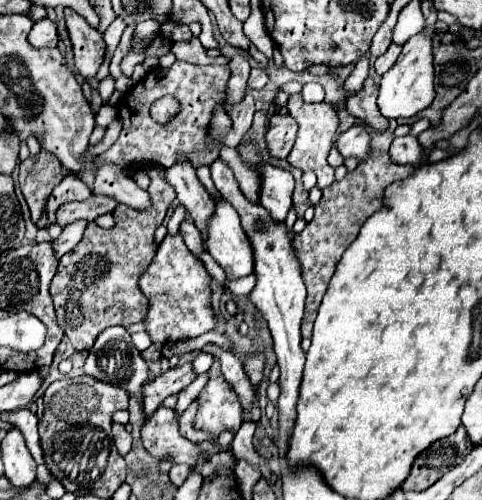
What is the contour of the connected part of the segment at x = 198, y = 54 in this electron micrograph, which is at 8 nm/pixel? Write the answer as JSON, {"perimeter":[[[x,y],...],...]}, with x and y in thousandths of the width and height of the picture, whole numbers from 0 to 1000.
{"perimeter":[[[400,76],[398,82],[365,82],[357,94],[357,106],[365,110],[365,118],[390,122],[398,130],[473,130],[477,122],[465,110],[434,114],[411,76]]]}

